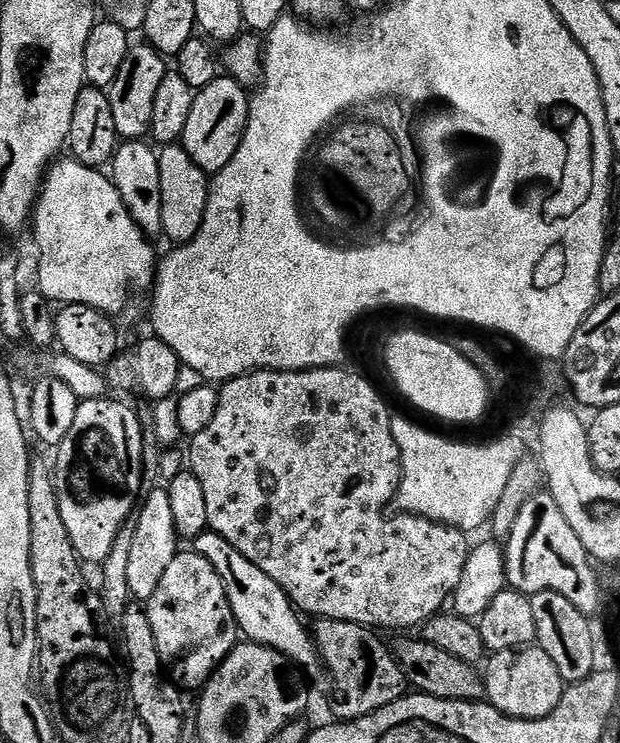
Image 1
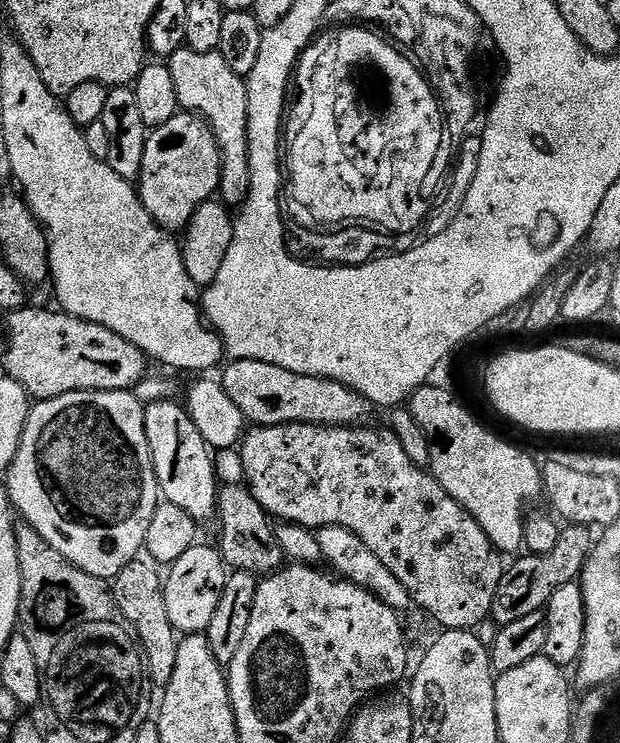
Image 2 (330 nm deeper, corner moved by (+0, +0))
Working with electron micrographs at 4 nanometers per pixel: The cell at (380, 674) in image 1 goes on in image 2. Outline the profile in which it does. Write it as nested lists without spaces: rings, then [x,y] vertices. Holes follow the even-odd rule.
[[[225,484],[216,498],[216,516],[220,520],[218,551],[225,565],[238,572],[271,574],[285,563],[286,557],[276,537],[273,517],[254,498],[244,484]]]

